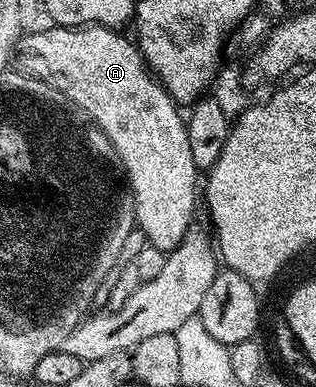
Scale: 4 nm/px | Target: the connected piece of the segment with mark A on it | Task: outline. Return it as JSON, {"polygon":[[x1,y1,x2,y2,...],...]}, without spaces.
{"polygon":[[88,25,86,27,56,27,49,31,42,31,36,34,23,35,18,41,17,61,19,59,18,68,22,72,27,73,30,77,53,86,57,91,61,91,73,103,82,105,85,112,92,117,97,127,105,133,112,141,116,153,120,157,120,163,127,175,127,181,131,185,131,190,135,195,136,201,136,226,147,236,148,245,157,247,164,251,170,251,178,247,183,241,183,237,187,234,187,230,192,228,193,221,191,216,195,213,195,176,197,170,193,163,193,155,189,151,189,135,187,134,187,122,184,114,181,112,180,106,167,93,167,88,155,78,154,73,147,68,147,62,143,60,143,55,139,51,139,46,134,40,131,41,127,37,122,37,122,32,114,29,106,29,104,25]]}

